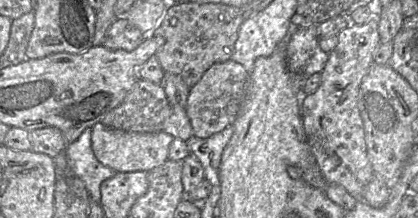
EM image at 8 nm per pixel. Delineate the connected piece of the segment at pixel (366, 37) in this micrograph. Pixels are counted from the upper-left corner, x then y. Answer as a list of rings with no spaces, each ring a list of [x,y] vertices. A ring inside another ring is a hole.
[[[374,18],[362,25],[352,23],[338,34],[339,42],[329,53],[326,66],[321,72],[321,85],[314,93],[304,94],[301,108],[308,144],[325,180],[327,183],[342,186],[357,200],[362,200],[363,190],[374,176],[367,154],[364,124],[359,111],[358,101],[361,82],[374,63],[374,52],[381,44],[378,26],[379,18]]]

